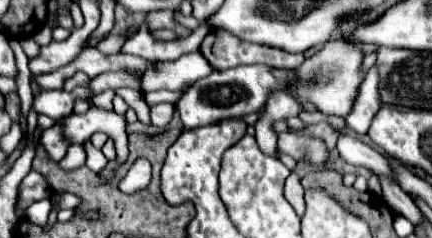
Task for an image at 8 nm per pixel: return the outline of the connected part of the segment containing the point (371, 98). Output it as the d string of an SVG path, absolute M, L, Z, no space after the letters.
M373 66L368 71L368 75L364 77L364 81L358 89L354 107L352 107L350 115L346 117L348 127L352 127L356 133L364 135L370 127L374 113L378 113L380 107L382 107L382 103L380 103L380 95L378 95L378 75L376 75L376 67Z

